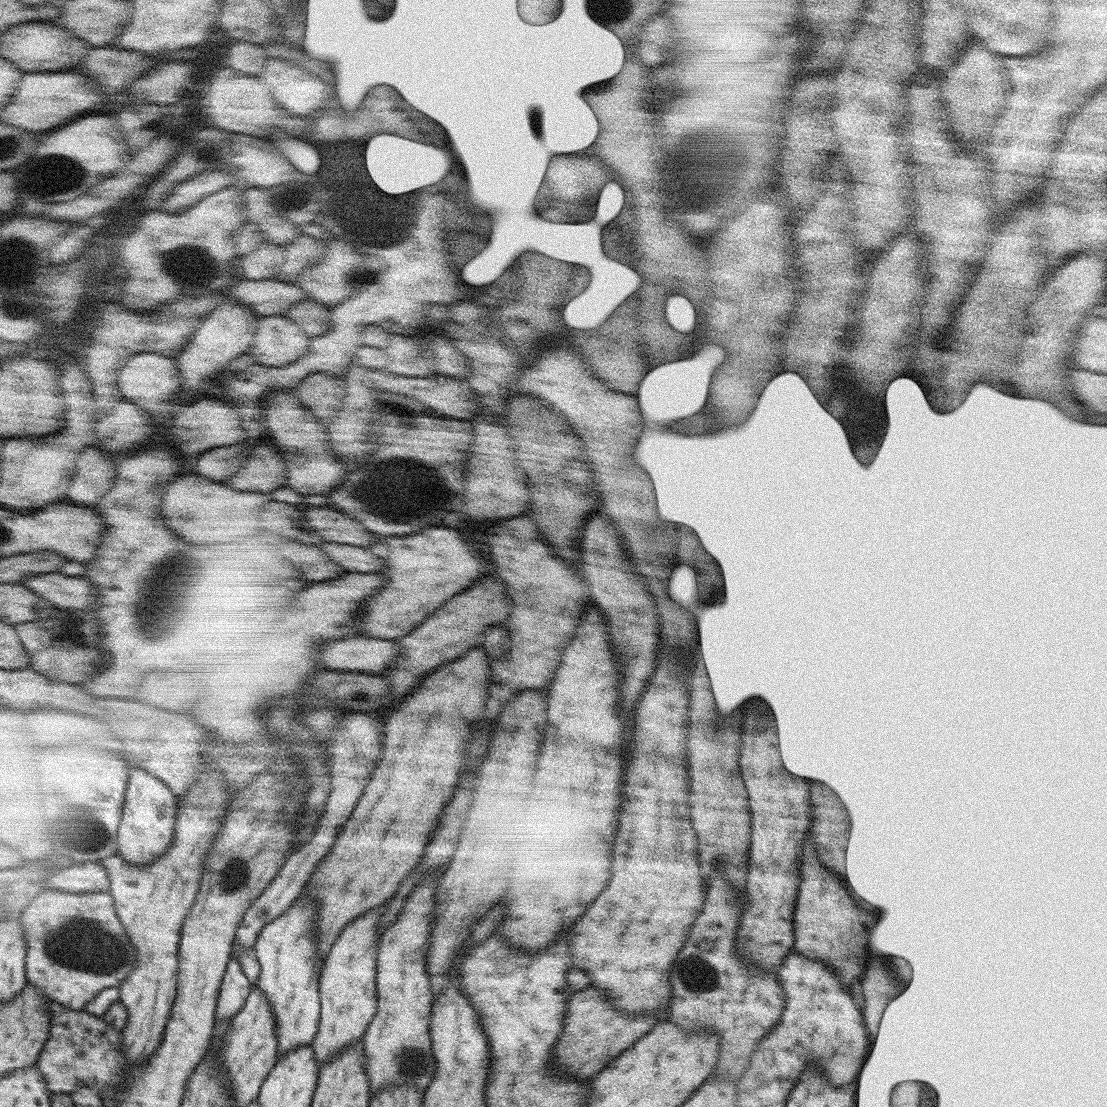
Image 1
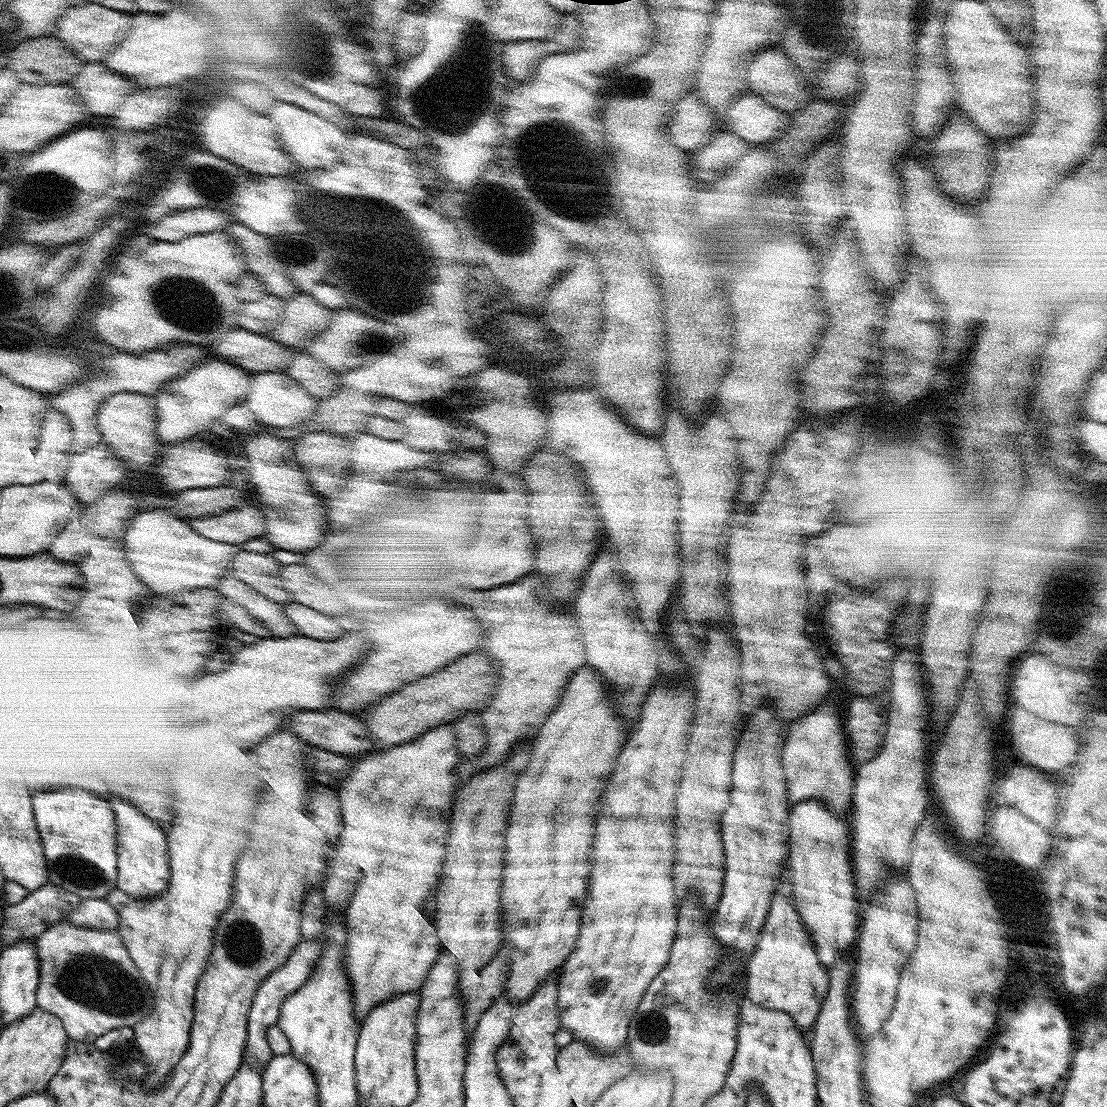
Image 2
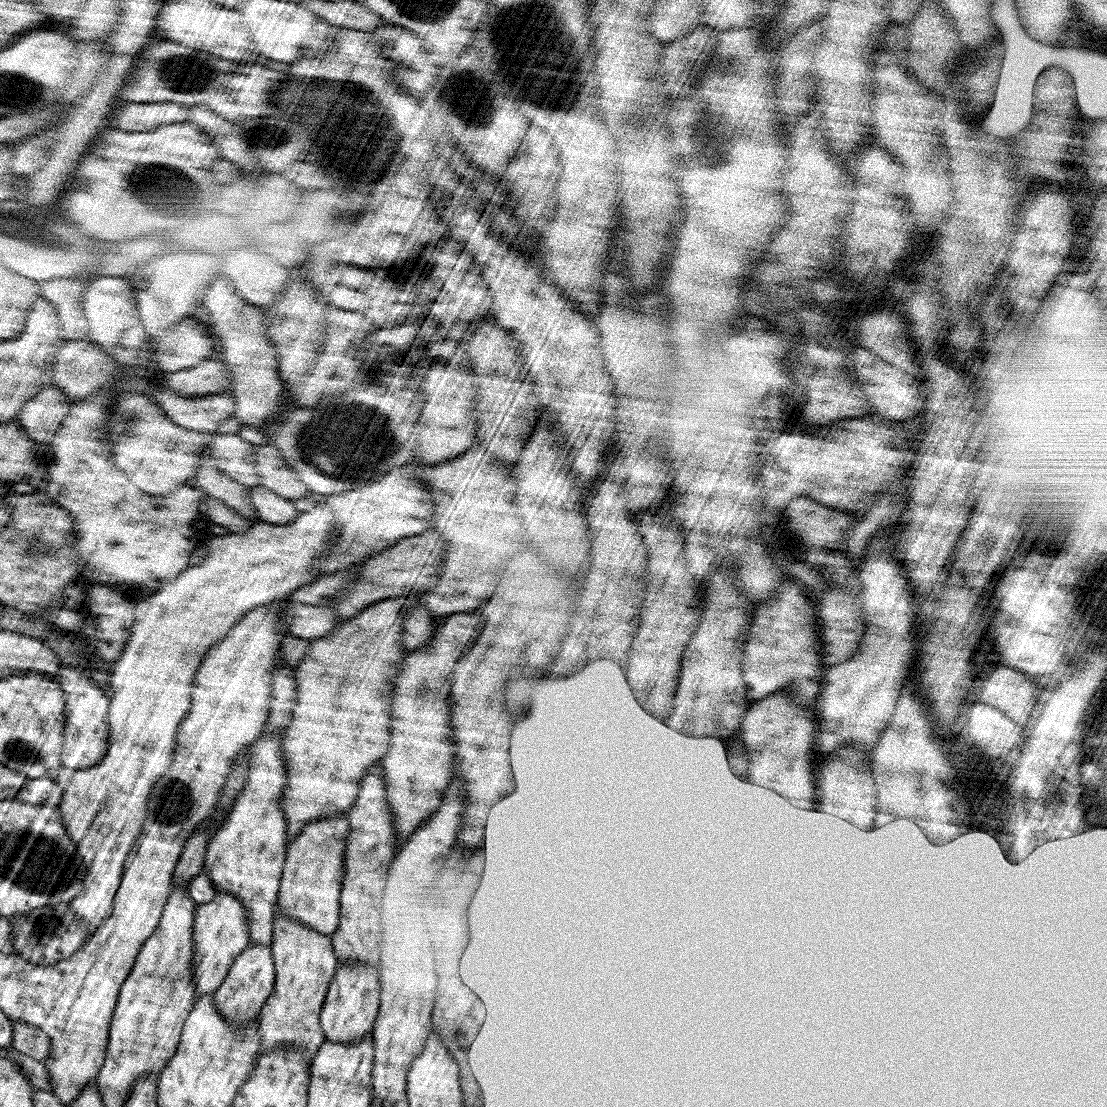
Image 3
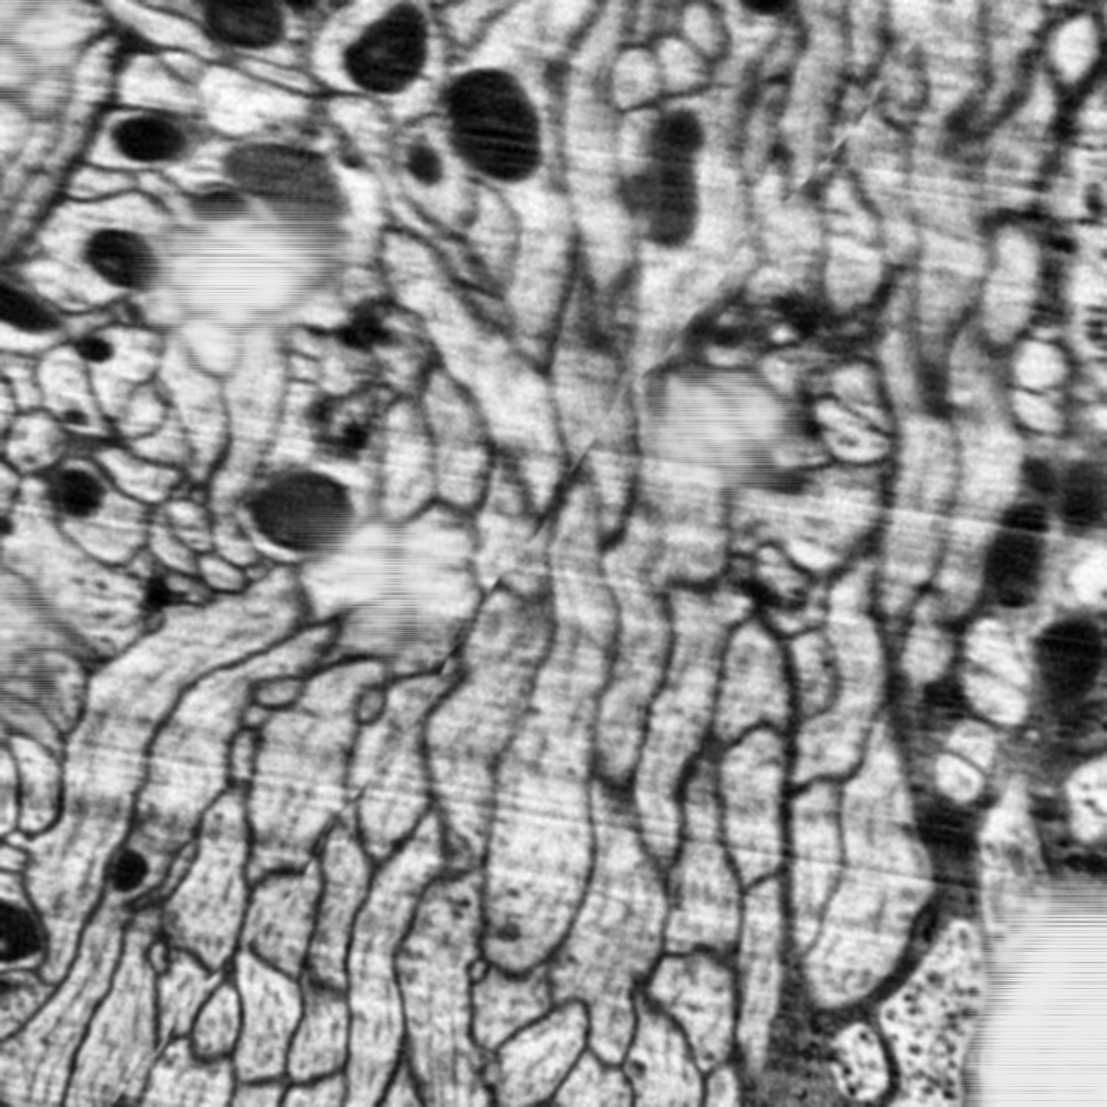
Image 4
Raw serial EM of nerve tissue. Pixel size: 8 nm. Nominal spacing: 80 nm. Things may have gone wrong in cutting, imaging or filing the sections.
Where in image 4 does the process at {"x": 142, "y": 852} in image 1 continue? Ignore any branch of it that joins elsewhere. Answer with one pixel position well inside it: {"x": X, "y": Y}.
{"x": 42, "y": 773}

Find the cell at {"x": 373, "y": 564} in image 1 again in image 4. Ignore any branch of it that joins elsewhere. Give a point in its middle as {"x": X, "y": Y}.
{"x": 217, "y": 572}

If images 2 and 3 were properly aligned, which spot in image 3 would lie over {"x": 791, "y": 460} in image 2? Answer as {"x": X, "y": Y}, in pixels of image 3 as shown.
{"x": 737, "y": 368}

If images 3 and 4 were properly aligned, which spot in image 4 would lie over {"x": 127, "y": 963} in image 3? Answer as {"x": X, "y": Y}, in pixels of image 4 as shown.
{"x": 81, "y": 1031}

